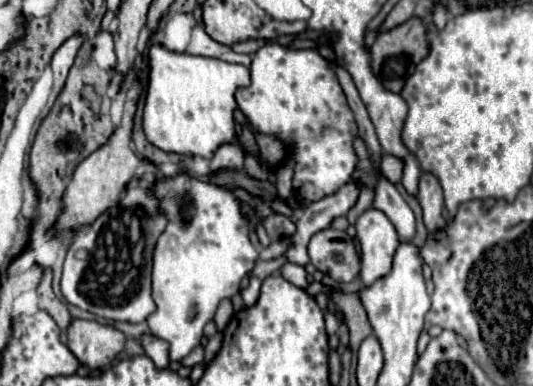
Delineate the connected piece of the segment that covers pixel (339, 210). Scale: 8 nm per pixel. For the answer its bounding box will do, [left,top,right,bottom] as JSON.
[286,183,360,265]

